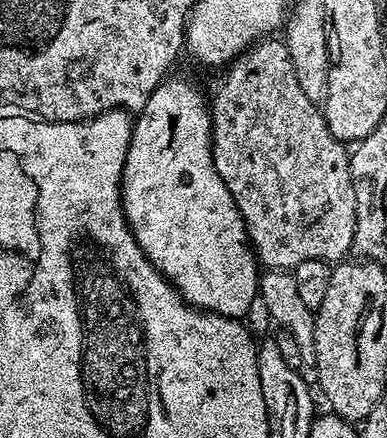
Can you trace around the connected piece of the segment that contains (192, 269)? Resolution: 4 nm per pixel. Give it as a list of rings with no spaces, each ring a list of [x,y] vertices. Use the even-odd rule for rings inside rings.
[[[172,78],[157,85],[150,101],[135,116],[132,140],[120,174],[124,220],[144,256],[163,273],[188,306],[243,320],[258,297],[258,259],[249,244],[242,213],[238,213],[230,189],[226,189],[214,169],[209,100],[190,80]]]

